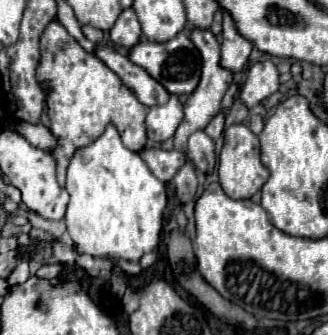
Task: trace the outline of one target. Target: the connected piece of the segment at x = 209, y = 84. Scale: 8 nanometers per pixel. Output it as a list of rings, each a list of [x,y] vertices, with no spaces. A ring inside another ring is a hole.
[[[196,29],[196,33],[190,33],[190,39],[202,55],[202,77],[200,77],[200,83],[198,83],[196,91],[184,103],[184,121],[180,123],[180,127],[176,129],[176,135],[174,135],[174,145],[176,145],[178,151],[186,151],[188,137],[194,131],[204,129],[210,123],[210,119],[220,111],[222,97],[224,97],[224,93],[226,93],[226,89],[232,81],[232,71],[220,65],[220,43],[214,37],[214,33],[210,29]]]

